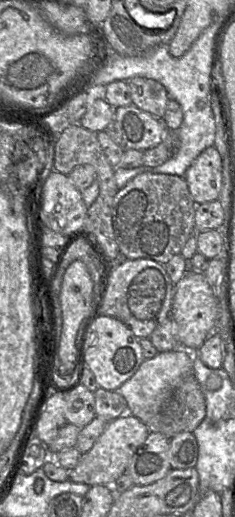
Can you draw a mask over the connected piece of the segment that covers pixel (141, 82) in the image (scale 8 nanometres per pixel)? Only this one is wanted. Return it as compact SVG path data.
M140 76L125 81L130 88L132 104L156 118L164 116L170 96L160 82Z

